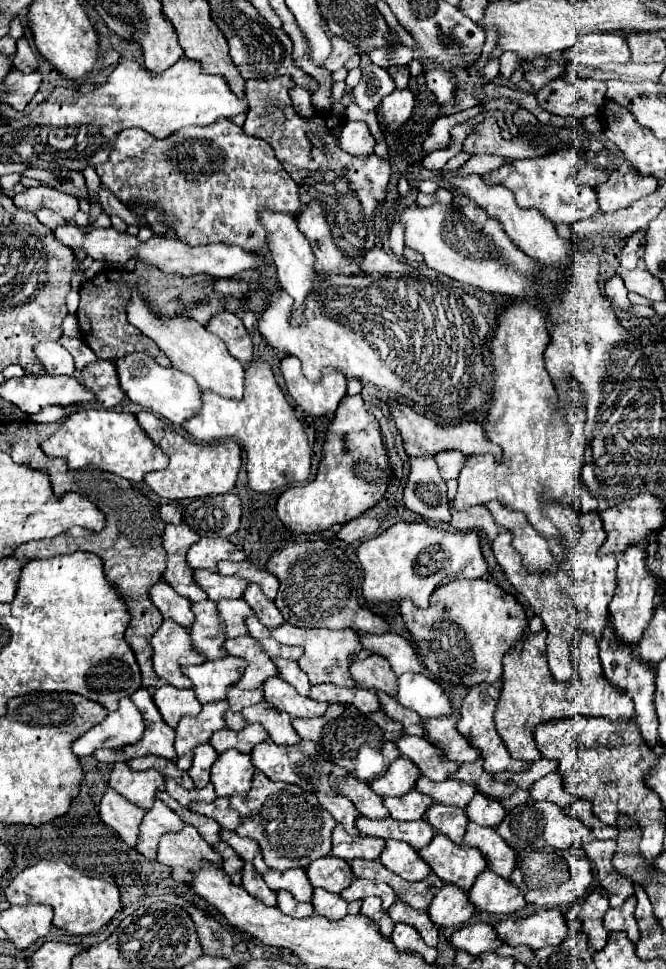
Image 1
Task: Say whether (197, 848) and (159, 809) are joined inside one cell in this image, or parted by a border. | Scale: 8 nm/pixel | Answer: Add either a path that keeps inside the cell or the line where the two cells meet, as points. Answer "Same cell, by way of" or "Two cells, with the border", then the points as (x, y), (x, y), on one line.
Two cells, with the border (157, 860), (157, 851), (160, 840), (166, 834), (176, 833), (177, 831), (180, 831), (185, 825)

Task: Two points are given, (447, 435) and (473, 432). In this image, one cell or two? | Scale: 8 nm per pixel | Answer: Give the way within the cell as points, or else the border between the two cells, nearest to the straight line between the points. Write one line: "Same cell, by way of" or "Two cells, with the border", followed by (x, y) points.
Same cell, by way of (460, 437)

